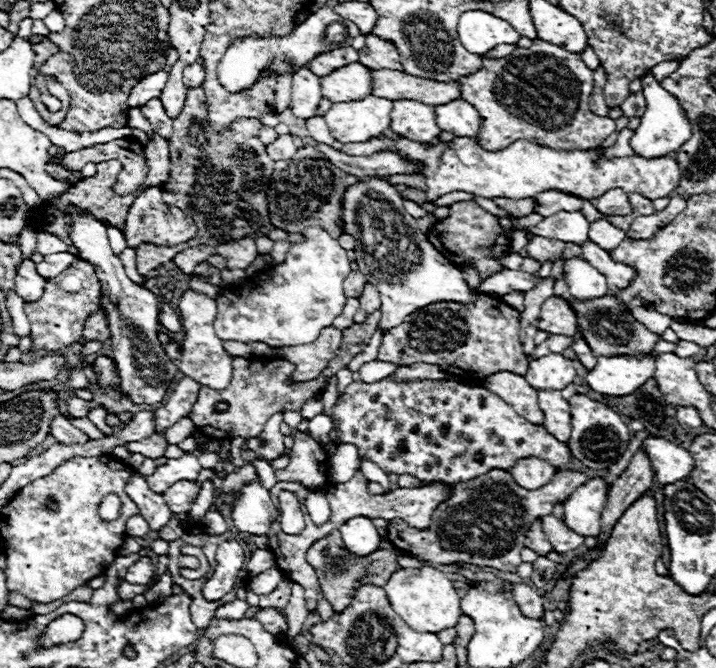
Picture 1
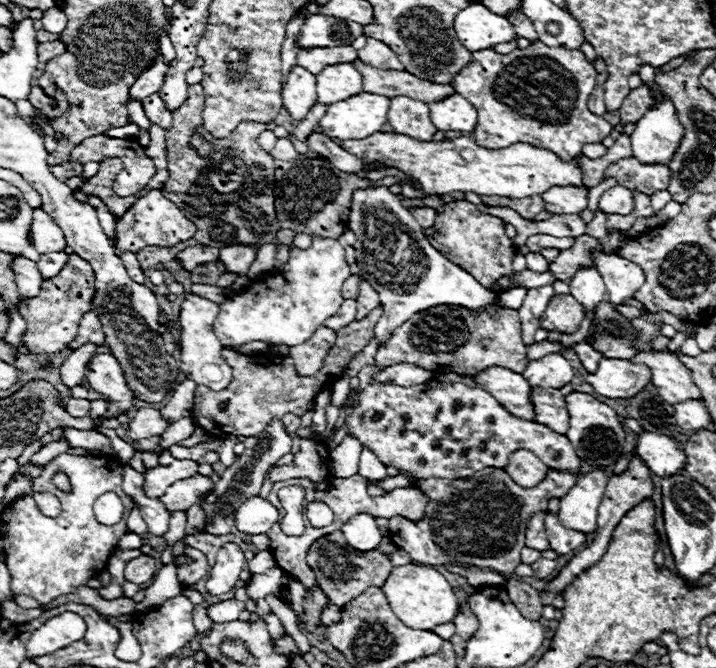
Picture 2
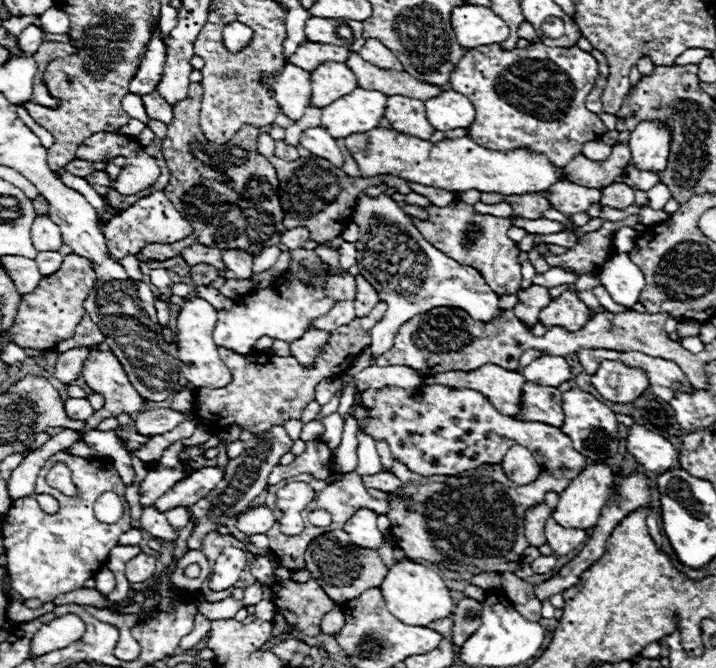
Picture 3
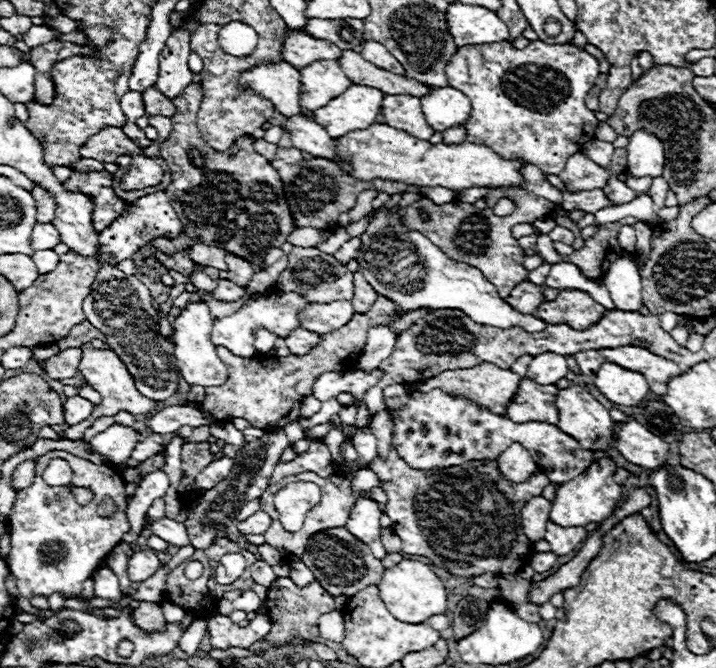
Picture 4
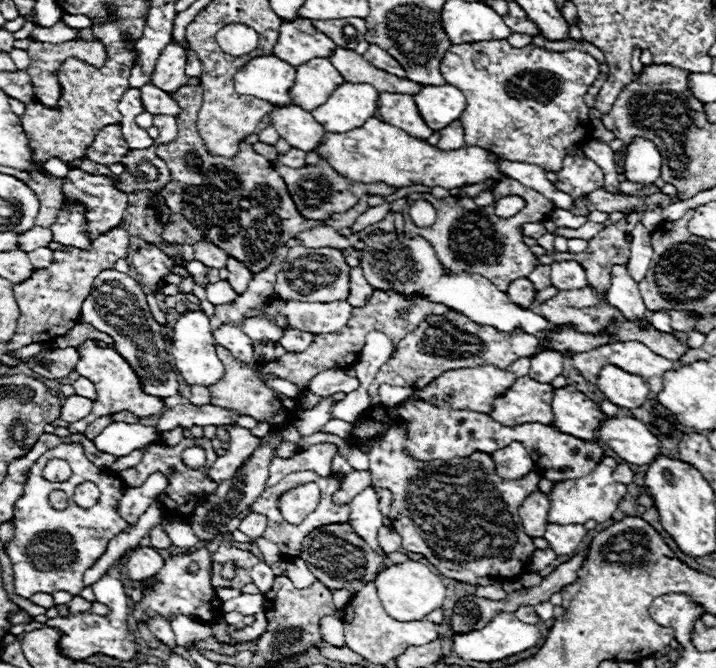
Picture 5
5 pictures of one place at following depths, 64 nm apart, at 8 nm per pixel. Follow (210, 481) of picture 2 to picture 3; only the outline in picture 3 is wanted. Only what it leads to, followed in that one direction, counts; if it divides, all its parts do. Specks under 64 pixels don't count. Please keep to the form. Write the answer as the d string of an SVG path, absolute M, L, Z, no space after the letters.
M208 466L202 468L194 474L190 474L188 478L180 480L172 490L168 490L164 496L160 496L160 500L154 502L156 510L166 512L172 506L190 506L196 500L204 498L208 494L208 490L212 490L226 474L226 466Z

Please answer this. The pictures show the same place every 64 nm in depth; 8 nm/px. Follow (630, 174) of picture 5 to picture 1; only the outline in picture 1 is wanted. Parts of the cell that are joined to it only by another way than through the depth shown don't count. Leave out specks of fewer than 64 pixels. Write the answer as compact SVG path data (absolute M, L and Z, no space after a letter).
M646 72L646 76L642 76L642 90L648 102L646 112L640 118L640 126L636 128L630 144L632 150L644 158L662 158L662 156L672 156L676 154L676 150L690 138L692 130L690 124L684 116L684 110L680 108L678 100L672 98L672 94L668 94L658 80L652 76L652 72Z

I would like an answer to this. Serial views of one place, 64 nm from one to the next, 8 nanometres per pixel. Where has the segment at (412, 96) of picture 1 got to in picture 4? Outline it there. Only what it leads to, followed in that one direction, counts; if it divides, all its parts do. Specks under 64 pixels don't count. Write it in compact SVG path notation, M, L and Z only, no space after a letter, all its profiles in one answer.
M342 50L342 56L338 58L338 66L346 72L346 76L354 84L372 86L384 94L386 92L404 92L404 94L412 94L412 96L420 98L420 96L424 96L424 92L428 92L426 84L412 80L408 76L398 76L388 70L382 70L382 68L366 62L354 50Z

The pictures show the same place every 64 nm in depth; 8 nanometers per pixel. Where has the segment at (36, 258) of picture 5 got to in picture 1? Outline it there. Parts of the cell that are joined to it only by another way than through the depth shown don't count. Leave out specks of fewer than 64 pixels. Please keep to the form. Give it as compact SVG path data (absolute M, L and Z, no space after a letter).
M70 252L50 254L50 256L46 256L42 262L38 262L36 268L38 268L38 272L40 272L44 278L54 278L54 276L58 276L60 272L64 272L64 270L72 264L74 258L76 258L76 256L72 256Z

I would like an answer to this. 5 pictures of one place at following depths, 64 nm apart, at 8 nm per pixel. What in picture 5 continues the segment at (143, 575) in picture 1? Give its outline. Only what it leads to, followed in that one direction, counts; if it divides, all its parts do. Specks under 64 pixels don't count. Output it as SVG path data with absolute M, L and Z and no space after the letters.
M140 546L140 548L132 550L126 558L128 576L134 582L140 582L144 578L154 576L162 566L164 566L164 558L158 554L158 550L146 548L146 546Z

